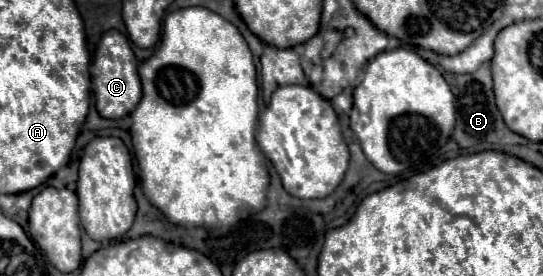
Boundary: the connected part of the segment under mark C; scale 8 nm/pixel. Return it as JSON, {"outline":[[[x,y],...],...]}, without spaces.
{"outline":[[[109,30],[103,34],[89,72],[91,72],[91,84],[97,100],[95,104],[103,118],[123,118],[141,100],[141,80],[137,74],[137,58],[127,42],[127,36],[123,36],[121,32]]]}

